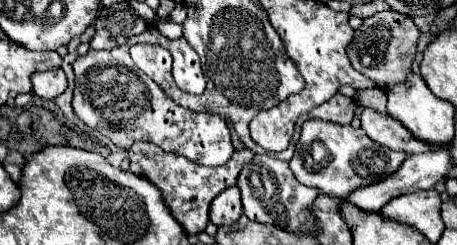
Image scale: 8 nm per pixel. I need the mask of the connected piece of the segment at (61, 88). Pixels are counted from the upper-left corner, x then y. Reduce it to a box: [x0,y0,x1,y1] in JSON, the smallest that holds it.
[32,69,66,99]

